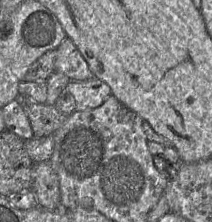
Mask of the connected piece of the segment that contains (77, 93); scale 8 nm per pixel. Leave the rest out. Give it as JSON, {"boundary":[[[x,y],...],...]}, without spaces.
{"boundary":[[[100,79],[70,81],[66,90],[73,96],[76,111],[97,108],[111,95],[110,87]]]}

